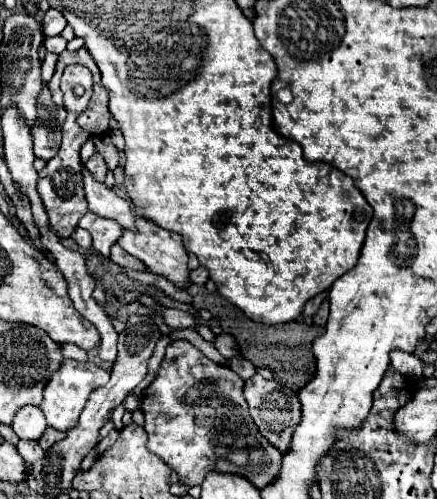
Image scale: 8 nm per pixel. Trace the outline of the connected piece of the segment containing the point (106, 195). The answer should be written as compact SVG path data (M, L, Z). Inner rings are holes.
M87 169L83 171L83 177L85 177L85 195L89 201L89 211L105 219L115 219L123 229L137 231L135 217L131 213L131 203L119 197L113 189L107 189L103 183L97 183Z

